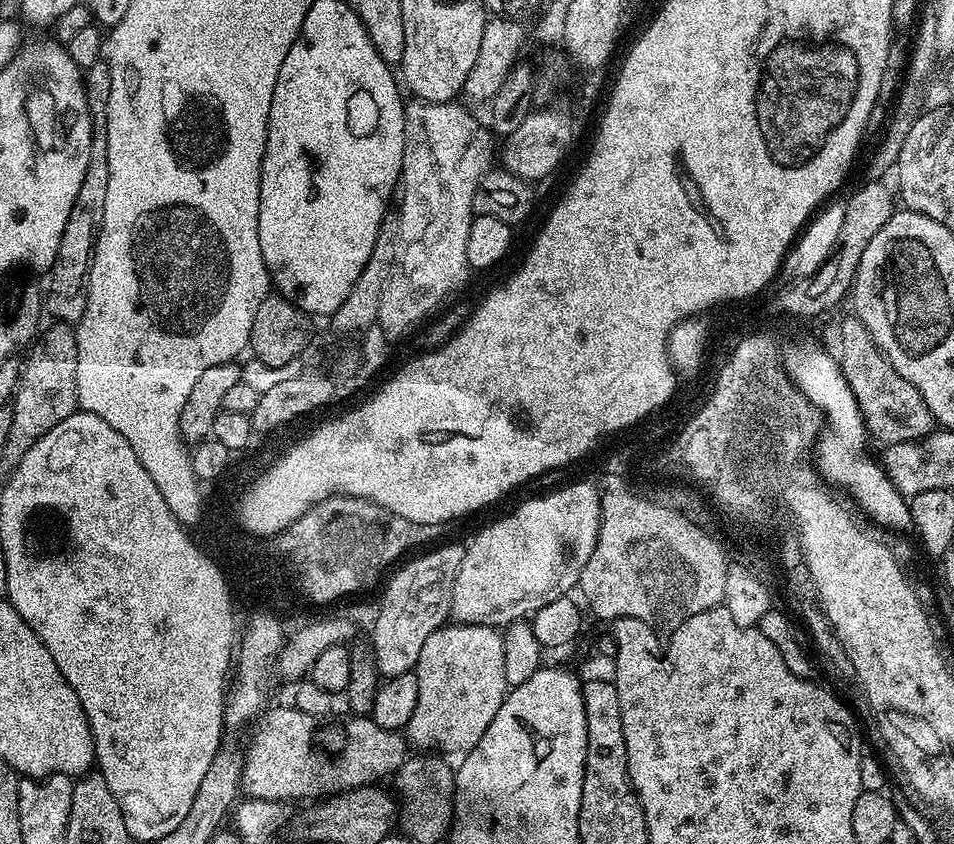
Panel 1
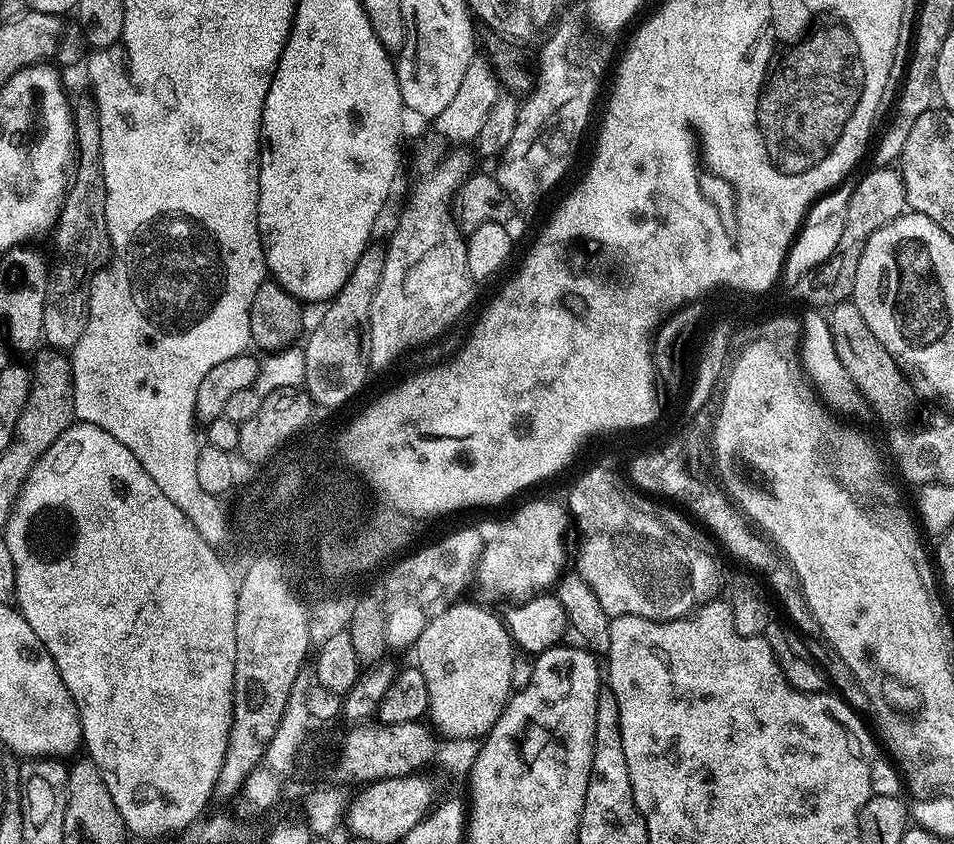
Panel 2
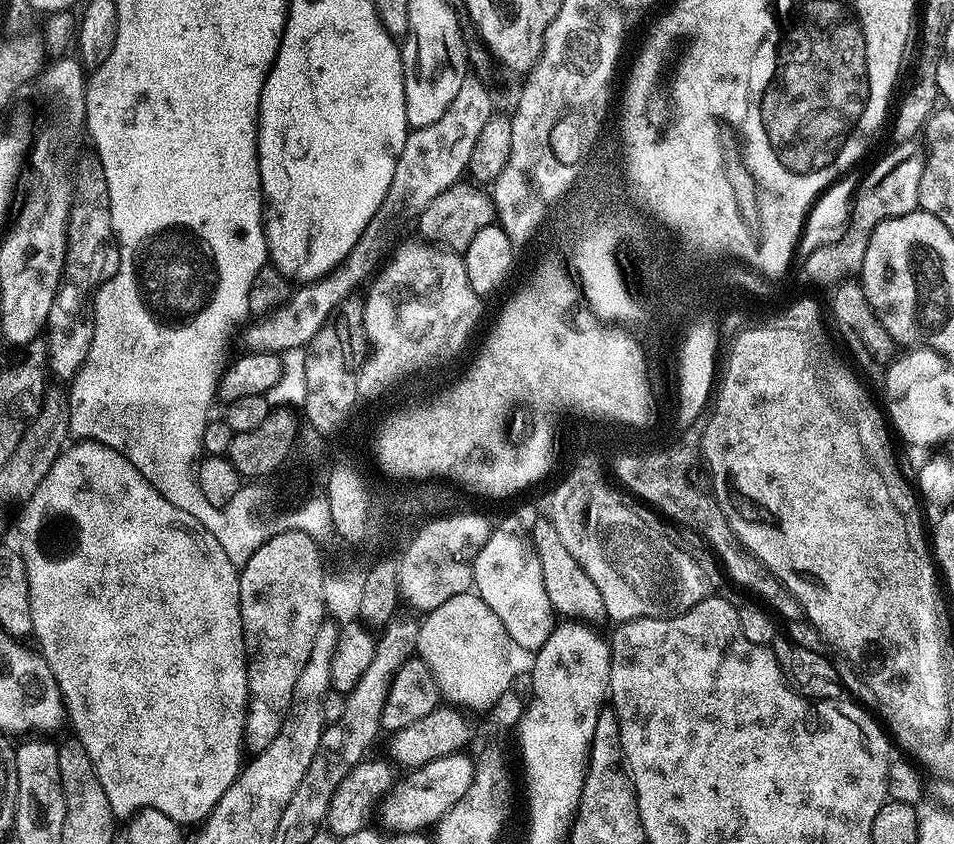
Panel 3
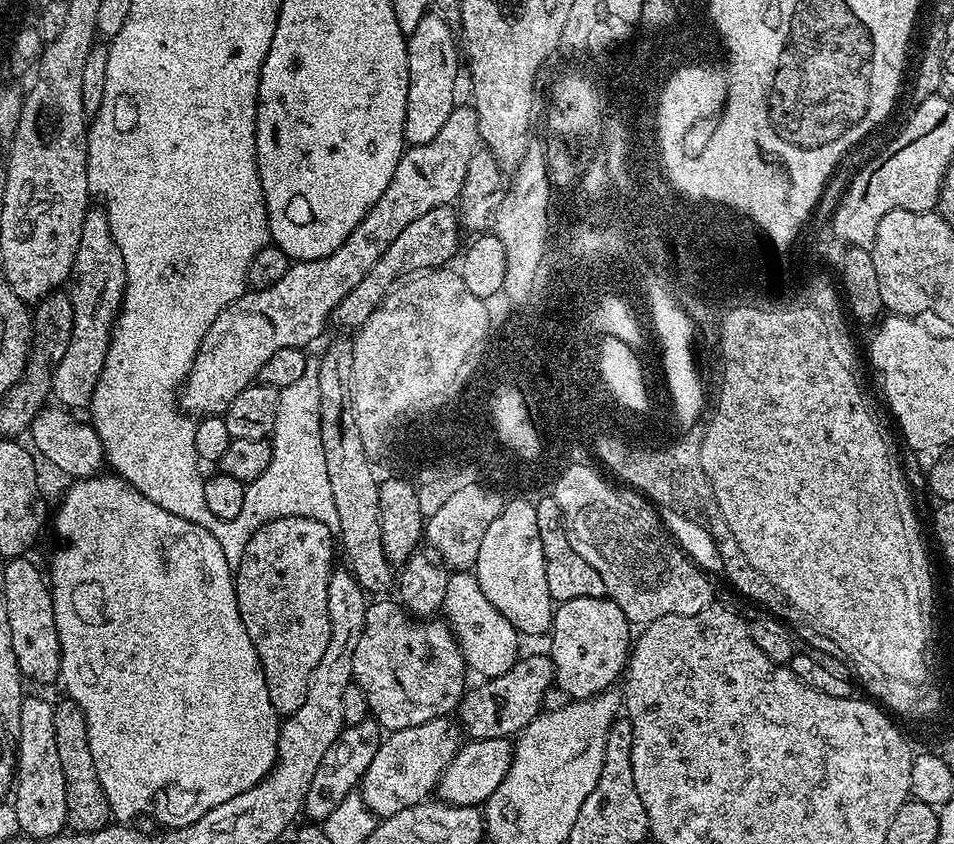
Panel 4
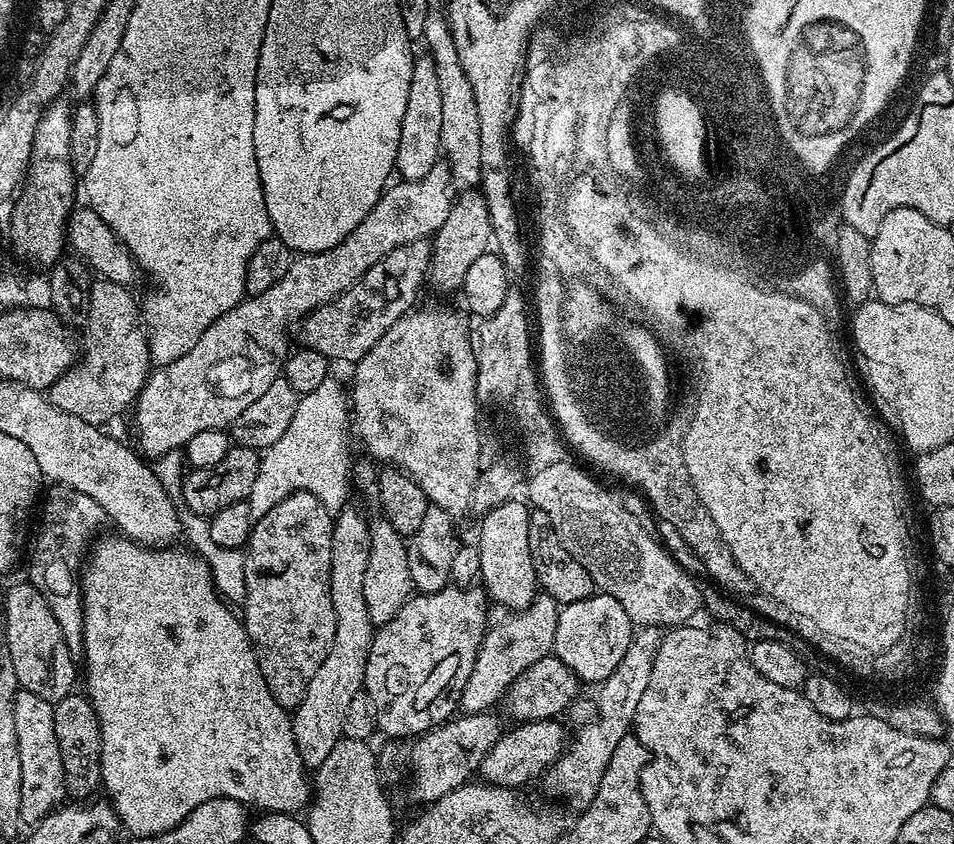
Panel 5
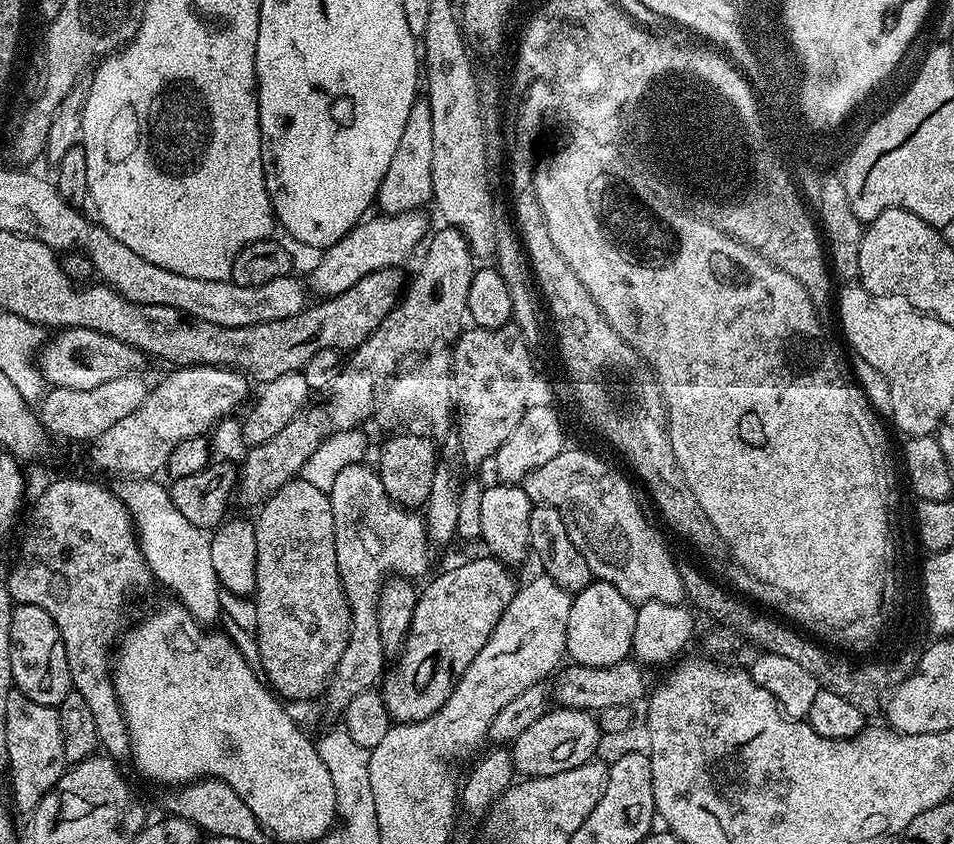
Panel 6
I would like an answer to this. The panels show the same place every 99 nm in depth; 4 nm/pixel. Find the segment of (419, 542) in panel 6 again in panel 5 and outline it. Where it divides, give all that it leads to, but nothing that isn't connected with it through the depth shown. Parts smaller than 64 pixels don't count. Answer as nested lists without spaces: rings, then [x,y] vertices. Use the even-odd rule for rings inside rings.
[[[345,506],[335,517],[332,526],[332,545],[330,546],[330,600],[334,602],[334,616],[336,618],[336,633],[334,642],[330,646],[330,654],[326,654],[326,662],[318,666],[318,674],[314,674],[308,683],[306,694],[302,702],[291,713],[292,729],[296,745],[304,767],[315,770],[326,762],[330,750],[334,750],[336,743],[343,737],[342,722],[346,718],[346,710],[350,706],[354,694],[358,694],[364,686],[366,674],[366,660],[370,654],[374,625],[370,614],[366,610],[366,598],[362,594],[362,578],[366,574],[366,562],[370,550],[370,534],[368,532],[369,517],[364,517],[358,509]]]

